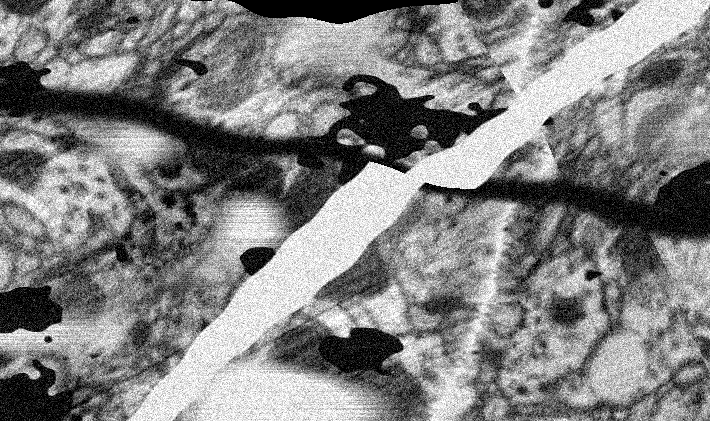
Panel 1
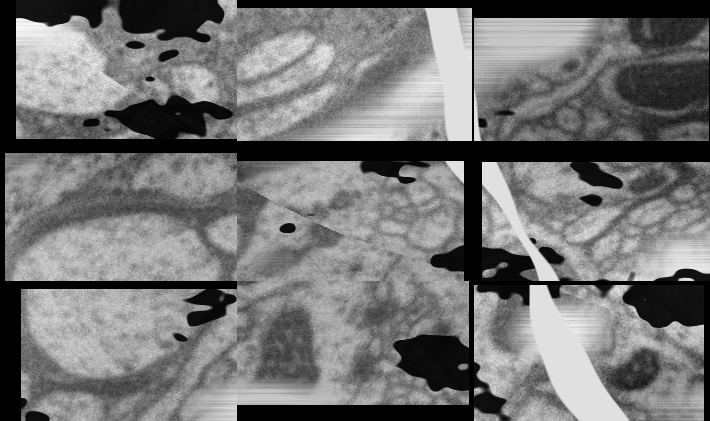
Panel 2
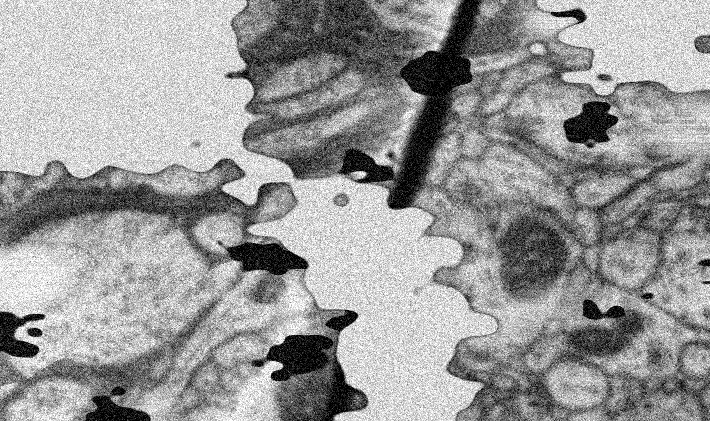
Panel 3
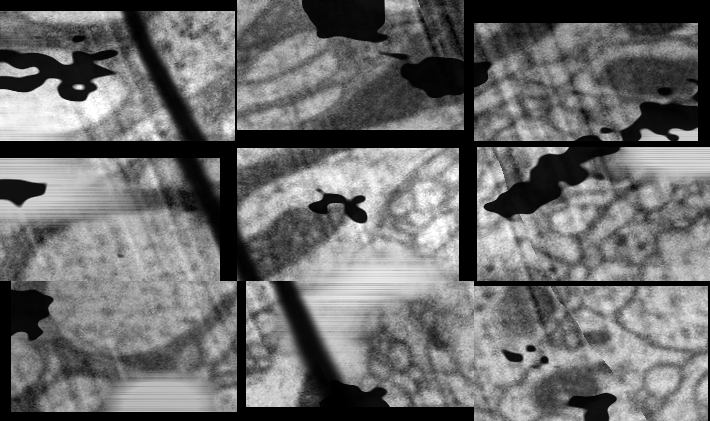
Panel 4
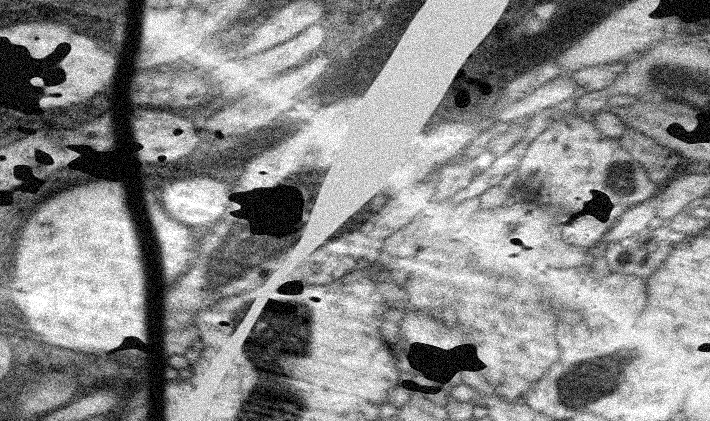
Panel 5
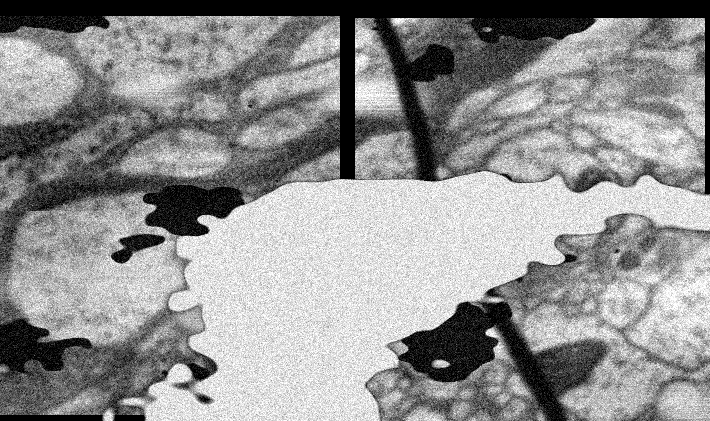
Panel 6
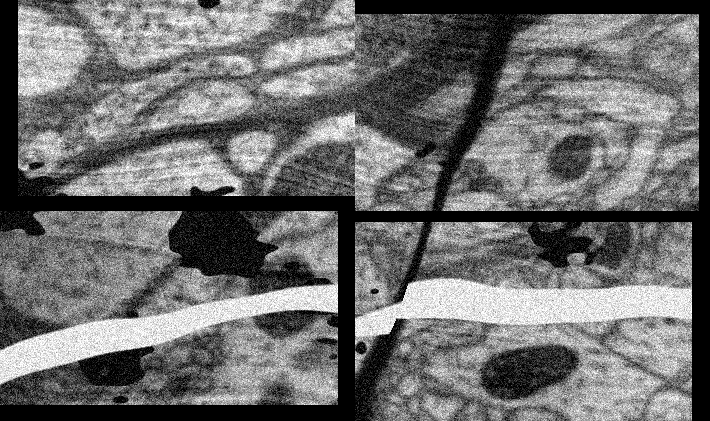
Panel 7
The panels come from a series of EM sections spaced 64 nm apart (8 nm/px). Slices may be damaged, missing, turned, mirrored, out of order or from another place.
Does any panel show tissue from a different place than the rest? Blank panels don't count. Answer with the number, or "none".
1

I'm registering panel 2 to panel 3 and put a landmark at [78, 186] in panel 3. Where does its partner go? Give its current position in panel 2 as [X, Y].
[101, 186]

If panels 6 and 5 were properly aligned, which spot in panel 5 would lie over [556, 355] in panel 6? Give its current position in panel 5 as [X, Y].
[587, 364]

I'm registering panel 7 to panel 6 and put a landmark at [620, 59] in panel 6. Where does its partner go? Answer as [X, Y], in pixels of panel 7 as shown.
[617, 35]

